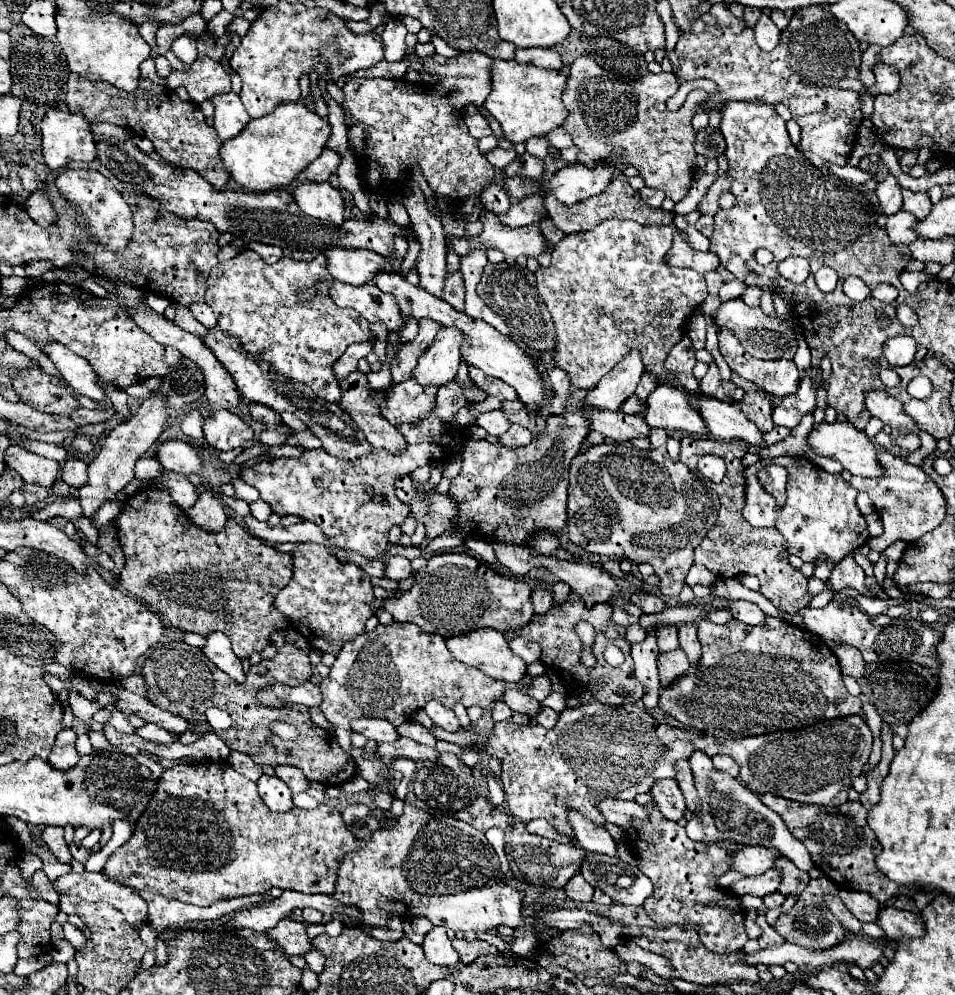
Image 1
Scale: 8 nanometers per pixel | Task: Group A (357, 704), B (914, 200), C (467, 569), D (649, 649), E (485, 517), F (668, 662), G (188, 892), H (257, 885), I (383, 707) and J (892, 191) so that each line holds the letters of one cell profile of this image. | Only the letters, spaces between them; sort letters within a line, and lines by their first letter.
A I
B
C
D
E
F
G H
J

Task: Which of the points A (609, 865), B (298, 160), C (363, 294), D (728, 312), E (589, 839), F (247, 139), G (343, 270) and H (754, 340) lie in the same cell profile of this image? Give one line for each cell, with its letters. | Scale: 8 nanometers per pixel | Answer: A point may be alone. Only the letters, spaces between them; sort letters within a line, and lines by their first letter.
A
B F
C
D H
E
G

